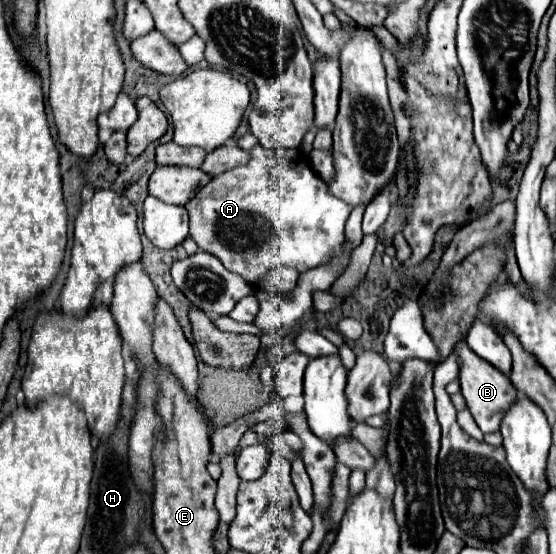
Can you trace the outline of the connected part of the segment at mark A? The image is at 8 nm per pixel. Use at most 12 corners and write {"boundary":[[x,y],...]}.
{"boundary":[[250,150],[186,204],[258,286],[338,254],[352,208],[300,150]]}

